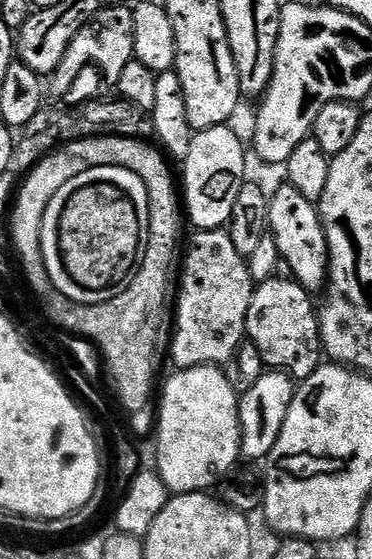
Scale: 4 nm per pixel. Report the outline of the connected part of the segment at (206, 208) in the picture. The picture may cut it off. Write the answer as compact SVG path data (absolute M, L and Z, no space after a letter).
M215 125L212 129L199 130L191 138L189 154L182 161L182 167L182 201L186 206L186 217L200 231L224 229L234 216L234 207L241 196L241 186L245 180L244 145L240 142L239 135L228 125Z

